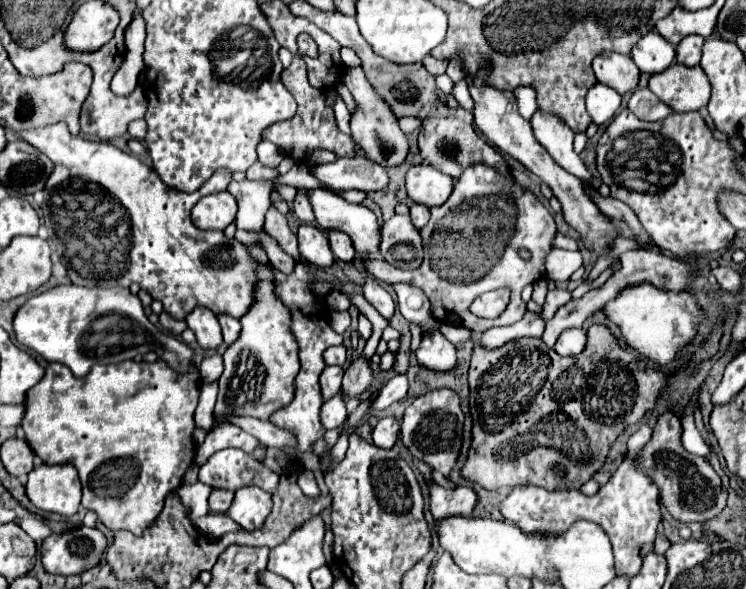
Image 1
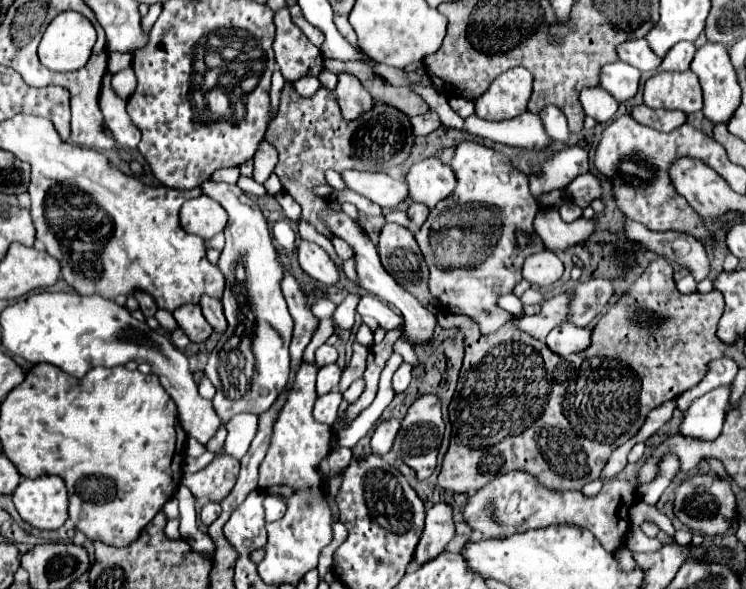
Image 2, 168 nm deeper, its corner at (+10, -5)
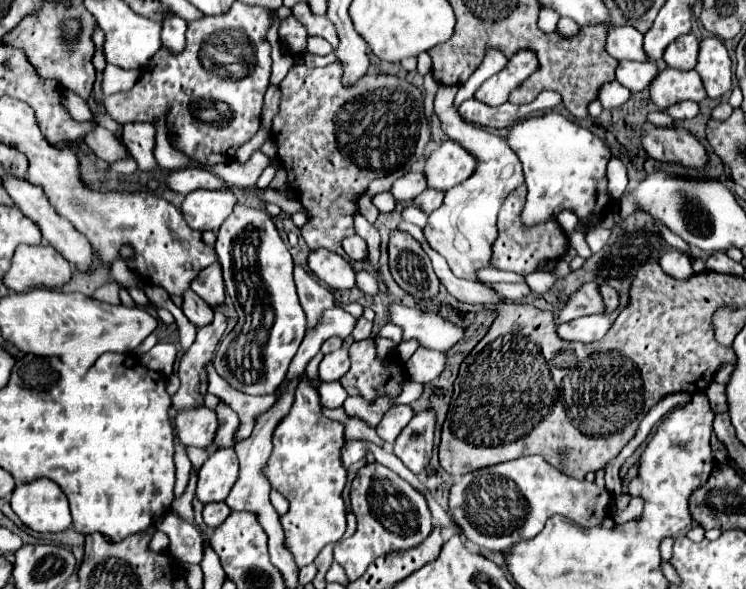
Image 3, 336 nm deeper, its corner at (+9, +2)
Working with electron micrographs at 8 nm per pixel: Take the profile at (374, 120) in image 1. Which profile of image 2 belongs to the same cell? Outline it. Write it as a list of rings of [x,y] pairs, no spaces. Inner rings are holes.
[[[338,73],[338,83],[336,83],[334,91],[336,91],[338,103],[340,103],[342,115],[346,119],[356,119],[364,111],[370,111],[372,105],[374,105],[372,95],[350,73]]]

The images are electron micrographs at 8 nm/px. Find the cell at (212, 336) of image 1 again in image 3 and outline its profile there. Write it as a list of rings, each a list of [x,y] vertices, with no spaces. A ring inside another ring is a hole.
[[[187,290],[183,294],[183,306],[181,306],[181,310],[189,318],[189,322],[193,322],[197,328],[203,328],[203,326],[211,324],[213,308],[207,306],[193,290]]]

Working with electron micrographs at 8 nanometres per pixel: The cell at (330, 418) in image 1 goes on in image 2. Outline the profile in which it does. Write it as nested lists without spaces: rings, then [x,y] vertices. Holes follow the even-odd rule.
[[[330,391],[326,395],[320,395],[318,401],[316,401],[316,407],[314,407],[316,421],[326,423],[326,425],[334,425],[340,401],[342,401],[342,393],[340,391]]]

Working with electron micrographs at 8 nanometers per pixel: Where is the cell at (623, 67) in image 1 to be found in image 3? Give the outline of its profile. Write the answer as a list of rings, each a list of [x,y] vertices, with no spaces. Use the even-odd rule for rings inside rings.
[[[621,60],[615,72],[615,80],[623,84],[631,92],[641,92],[651,84],[651,80],[657,76],[657,64],[655,62],[635,62],[635,60]]]

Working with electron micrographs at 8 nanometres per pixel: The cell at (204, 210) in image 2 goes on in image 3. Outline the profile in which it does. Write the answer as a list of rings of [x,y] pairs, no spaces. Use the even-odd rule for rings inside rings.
[[[229,188],[223,190],[193,190],[185,196],[181,212],[185,222],[195,230],[219,230],[225,218],[231,214],[235,194]]]

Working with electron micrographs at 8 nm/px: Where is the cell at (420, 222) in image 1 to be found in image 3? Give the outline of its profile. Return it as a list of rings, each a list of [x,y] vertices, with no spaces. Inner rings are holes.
[[[431,188],[423,190],[423,192],[415,198],[415,206],[421,208],[425,214],[431,214],[433,210],[437,210],[437,208],[441,206],[441,202],[443,202],[443,192],[431,190]]]

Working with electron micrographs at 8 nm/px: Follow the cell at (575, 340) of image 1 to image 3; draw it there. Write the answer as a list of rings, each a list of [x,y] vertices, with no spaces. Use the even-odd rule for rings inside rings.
[[[591,314],[591,316],[583,316],[583,318],[575,318],[571,322],[565,322],[561,326],[557,326],[557,334],[559,338],[567,340],[567,342],[595,342],[601,340],[607,330],[611,326],[609,316],[605,314]]]

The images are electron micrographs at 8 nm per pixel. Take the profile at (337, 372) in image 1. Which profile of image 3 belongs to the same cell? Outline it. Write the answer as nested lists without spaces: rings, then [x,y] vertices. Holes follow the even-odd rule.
[[[339,348],[337,352],[331,352],[321,360],[319,378],[321,378],[321,382],[335,382],[347,370],[349,370],[349,356],[347,356],[347,352],[343,348]]]

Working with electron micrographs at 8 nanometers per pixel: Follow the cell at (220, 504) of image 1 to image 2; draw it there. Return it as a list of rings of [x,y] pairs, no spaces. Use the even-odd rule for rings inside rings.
[[[206,503],[204,507],[202,507],[202,511],[200,511],[200,519],[202,519],[202,523],[206,525],[206,527],[210,527],[216,519],[218,519],[218,515],[220,515],[220,505],[218,503]]]

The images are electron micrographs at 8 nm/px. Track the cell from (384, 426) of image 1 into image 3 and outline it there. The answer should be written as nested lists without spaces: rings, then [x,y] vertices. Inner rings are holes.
[[[395,406],[395,408],[391,408],[385,416],[383,416],[383,420],[381,420],[381,424],[377,426],[377,434],[385,440],[385,444],[393,444],[395,442],[395,438],[399,436],[399,432],[411,422],[411,418],[413,418],[413,410],[409,408],[409,406]]]

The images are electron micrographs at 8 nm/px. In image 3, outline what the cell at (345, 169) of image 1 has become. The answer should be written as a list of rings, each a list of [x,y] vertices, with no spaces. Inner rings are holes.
[[[407,172],[401,178],[397,178],[393,182],[391,194],[397,202],[405,202],[405,200],[413,200],[417,194],[421,194],[427,188],[427,184],[423,182],[423,174],[421,172]]]

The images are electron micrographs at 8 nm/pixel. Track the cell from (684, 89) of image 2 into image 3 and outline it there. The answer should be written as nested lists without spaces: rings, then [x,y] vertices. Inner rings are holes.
[[[665,68],[653,78],[649,92],[651,92],[653,104],[659,110],[665,110],[667,106],[683,100],[701,102],[705,98],[703,82],[695,70],[681,72],[675,68]]]

